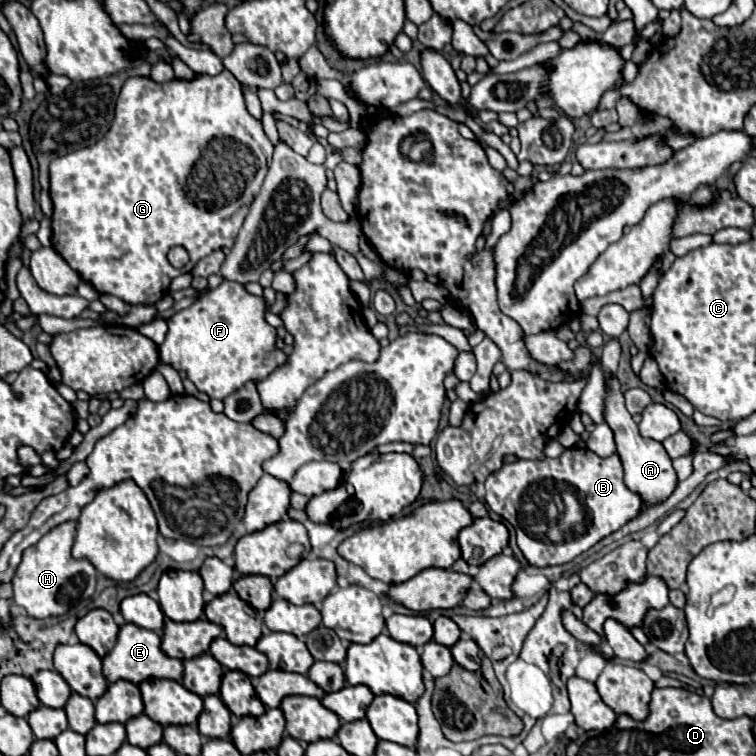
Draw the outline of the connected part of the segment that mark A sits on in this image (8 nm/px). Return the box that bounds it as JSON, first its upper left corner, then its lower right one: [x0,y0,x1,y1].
[604,376,678,504]

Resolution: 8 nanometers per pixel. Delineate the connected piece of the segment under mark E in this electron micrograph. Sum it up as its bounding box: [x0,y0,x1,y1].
[102,624,184,684]

